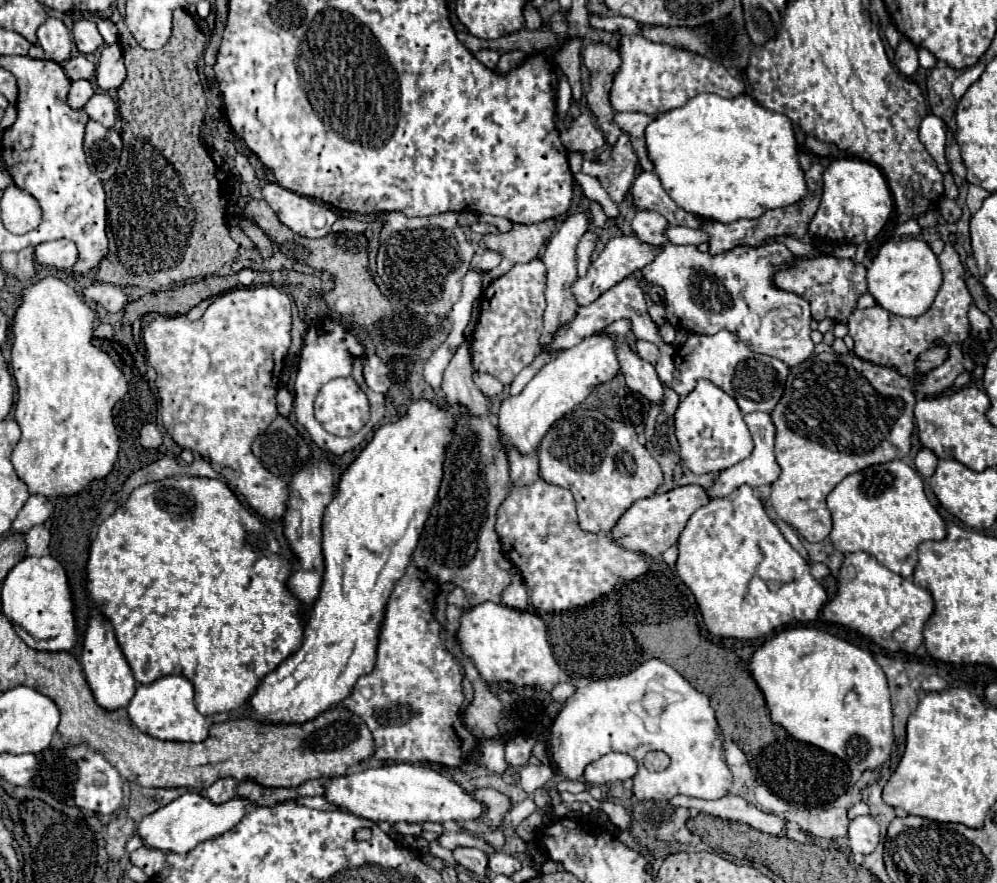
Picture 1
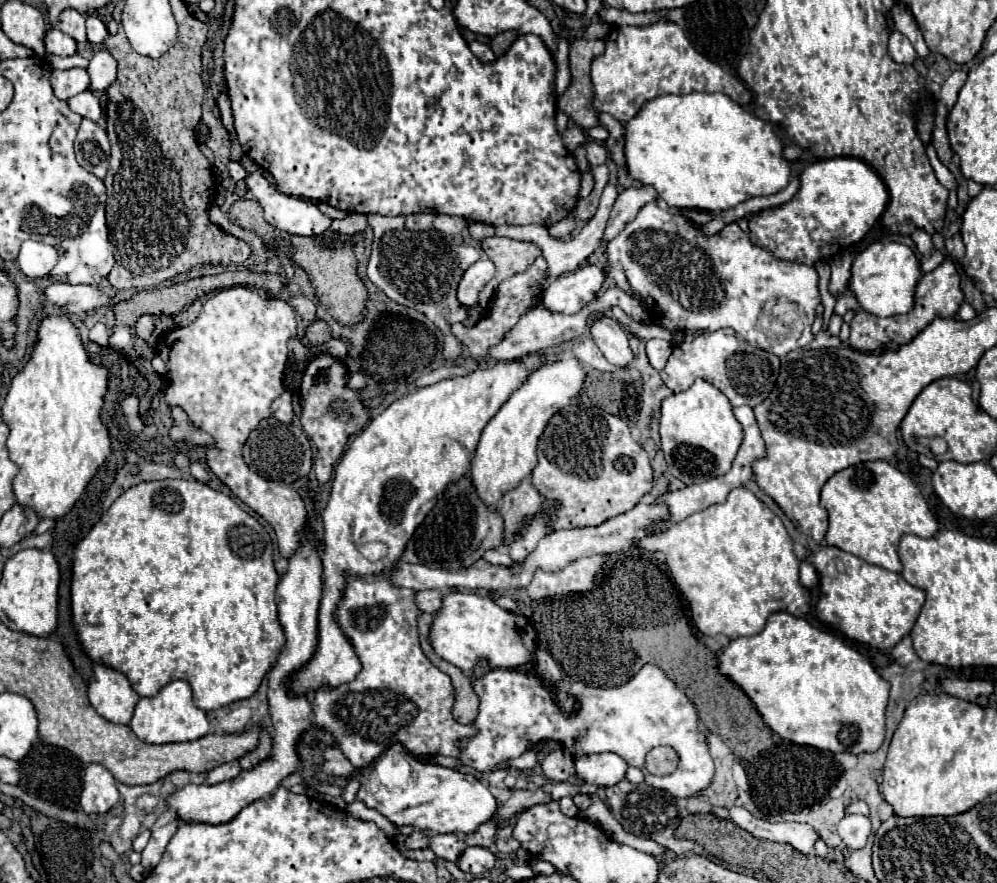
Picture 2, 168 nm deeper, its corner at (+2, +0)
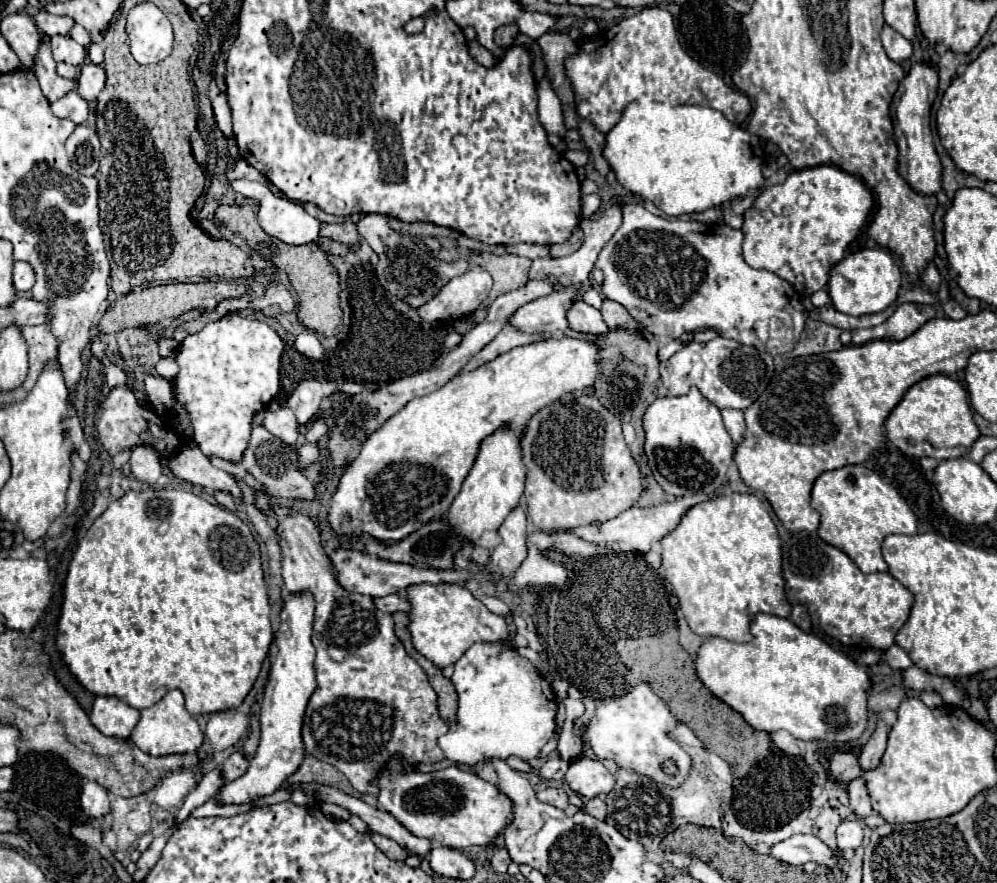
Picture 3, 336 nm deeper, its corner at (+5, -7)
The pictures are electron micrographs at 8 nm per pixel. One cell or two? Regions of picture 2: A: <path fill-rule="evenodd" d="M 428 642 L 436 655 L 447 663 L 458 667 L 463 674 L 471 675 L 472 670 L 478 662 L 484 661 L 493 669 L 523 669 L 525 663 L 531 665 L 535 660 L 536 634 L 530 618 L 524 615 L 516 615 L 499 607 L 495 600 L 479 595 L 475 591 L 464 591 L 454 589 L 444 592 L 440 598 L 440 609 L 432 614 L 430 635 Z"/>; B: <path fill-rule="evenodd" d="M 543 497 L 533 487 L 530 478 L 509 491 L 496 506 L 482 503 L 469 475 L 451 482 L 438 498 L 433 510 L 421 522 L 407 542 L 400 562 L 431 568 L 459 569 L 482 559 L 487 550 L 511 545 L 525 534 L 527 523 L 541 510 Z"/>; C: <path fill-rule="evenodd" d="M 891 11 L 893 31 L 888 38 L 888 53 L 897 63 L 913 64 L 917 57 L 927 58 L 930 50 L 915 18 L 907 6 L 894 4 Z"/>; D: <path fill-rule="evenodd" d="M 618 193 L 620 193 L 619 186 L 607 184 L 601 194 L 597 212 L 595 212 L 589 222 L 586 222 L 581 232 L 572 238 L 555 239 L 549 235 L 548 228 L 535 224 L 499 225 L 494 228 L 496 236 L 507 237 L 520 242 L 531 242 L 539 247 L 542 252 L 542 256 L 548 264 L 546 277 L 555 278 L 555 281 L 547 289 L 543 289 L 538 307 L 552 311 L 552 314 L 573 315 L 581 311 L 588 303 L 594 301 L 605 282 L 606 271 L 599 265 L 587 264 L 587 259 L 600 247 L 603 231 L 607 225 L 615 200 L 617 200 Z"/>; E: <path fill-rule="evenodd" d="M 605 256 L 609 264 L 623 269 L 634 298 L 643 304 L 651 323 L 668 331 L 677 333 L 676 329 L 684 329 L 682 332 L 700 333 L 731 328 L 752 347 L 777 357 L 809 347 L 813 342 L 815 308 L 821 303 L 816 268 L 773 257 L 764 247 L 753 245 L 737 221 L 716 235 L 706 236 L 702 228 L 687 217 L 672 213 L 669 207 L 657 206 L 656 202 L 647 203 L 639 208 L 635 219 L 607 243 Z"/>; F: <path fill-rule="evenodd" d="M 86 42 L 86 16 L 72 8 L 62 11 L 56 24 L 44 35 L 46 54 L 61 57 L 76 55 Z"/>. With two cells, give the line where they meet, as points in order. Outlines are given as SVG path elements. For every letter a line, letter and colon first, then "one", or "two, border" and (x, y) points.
A: one
B: two, border (496, 506), (495, 509), (503, 524), (503, 544)
C: two, border (893, 28), (898, 30), (908, 40), (918, 56)
D: two, border (586, 263), (581, 263), (573, 270), (555, 278)
E: one
F: two, border (51, 26), (70, 35), (80, 45)

